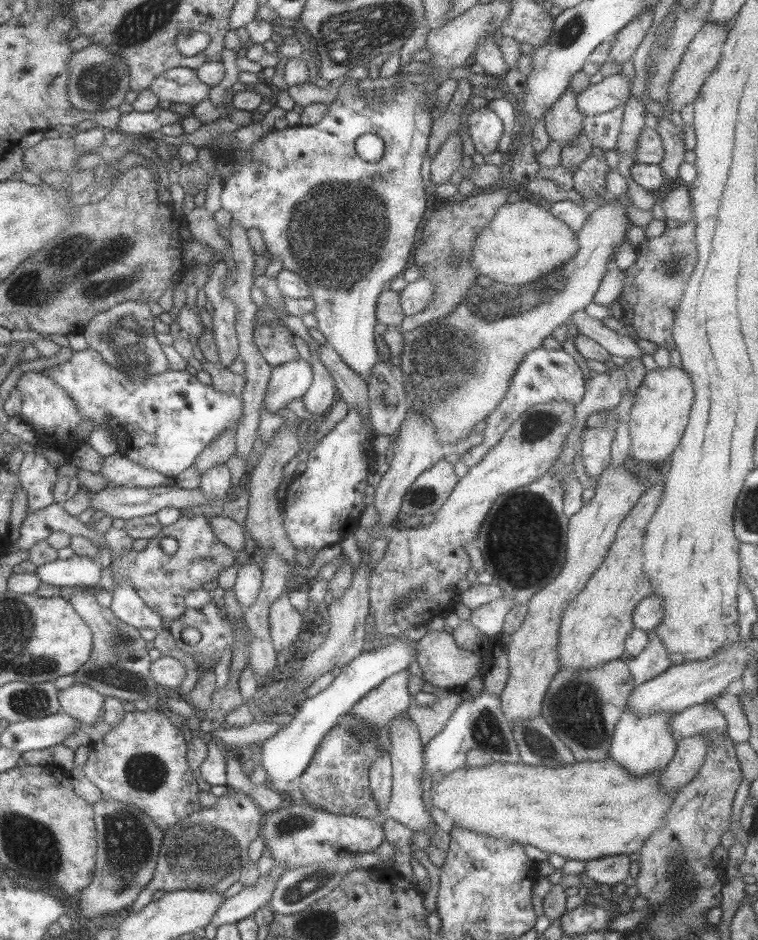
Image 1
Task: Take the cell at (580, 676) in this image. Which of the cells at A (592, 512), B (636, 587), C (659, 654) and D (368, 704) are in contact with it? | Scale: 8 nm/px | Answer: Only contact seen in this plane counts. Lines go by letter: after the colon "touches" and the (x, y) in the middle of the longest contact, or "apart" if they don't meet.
A: touches (545, 691)
B: touches (592, 666)
C: touches (629, 671)
D: apart

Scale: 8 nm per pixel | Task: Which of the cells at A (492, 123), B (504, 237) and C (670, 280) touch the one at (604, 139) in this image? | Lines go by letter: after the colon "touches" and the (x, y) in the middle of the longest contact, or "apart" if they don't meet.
A: apart
B: apart
C: apart

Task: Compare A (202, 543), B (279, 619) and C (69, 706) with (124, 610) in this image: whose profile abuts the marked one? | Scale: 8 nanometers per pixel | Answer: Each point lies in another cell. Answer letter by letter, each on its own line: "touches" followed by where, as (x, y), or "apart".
A: touches (140, 598)
B: apart
C: apart

